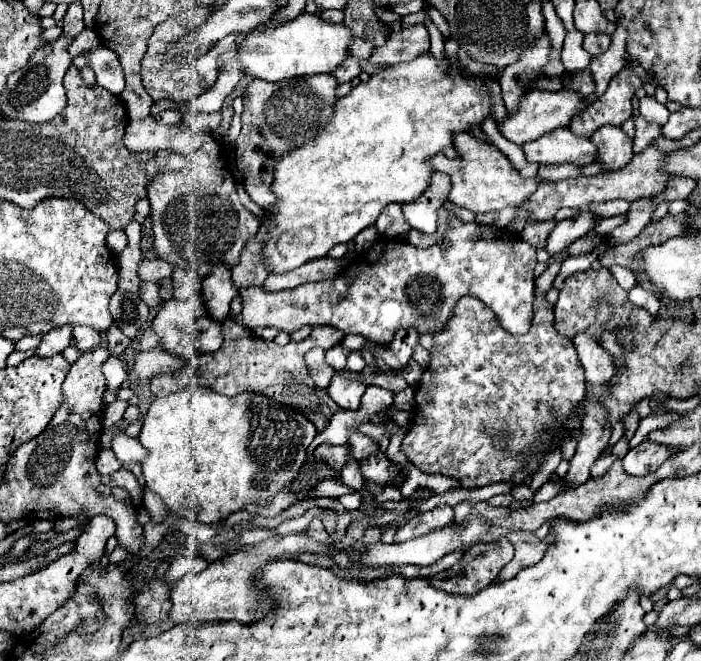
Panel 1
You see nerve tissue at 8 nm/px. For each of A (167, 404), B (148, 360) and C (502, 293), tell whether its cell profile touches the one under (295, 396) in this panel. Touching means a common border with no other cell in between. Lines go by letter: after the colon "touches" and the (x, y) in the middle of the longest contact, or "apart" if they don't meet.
A: touches (220, 392)
B: touches (165, 372)
C: touches (332, 327)

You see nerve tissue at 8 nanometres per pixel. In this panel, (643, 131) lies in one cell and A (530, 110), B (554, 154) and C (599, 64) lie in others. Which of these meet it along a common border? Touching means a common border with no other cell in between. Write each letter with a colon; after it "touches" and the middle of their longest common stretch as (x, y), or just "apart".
A: apart
B: apart
C: apart

